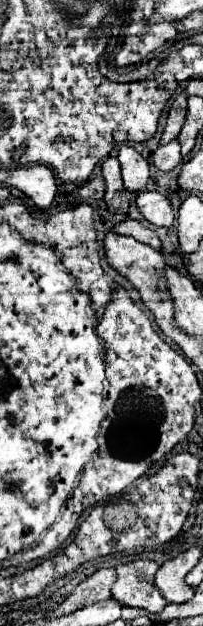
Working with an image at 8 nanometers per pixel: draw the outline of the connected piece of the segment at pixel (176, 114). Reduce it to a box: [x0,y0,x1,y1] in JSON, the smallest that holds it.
[161,93,187,143]

